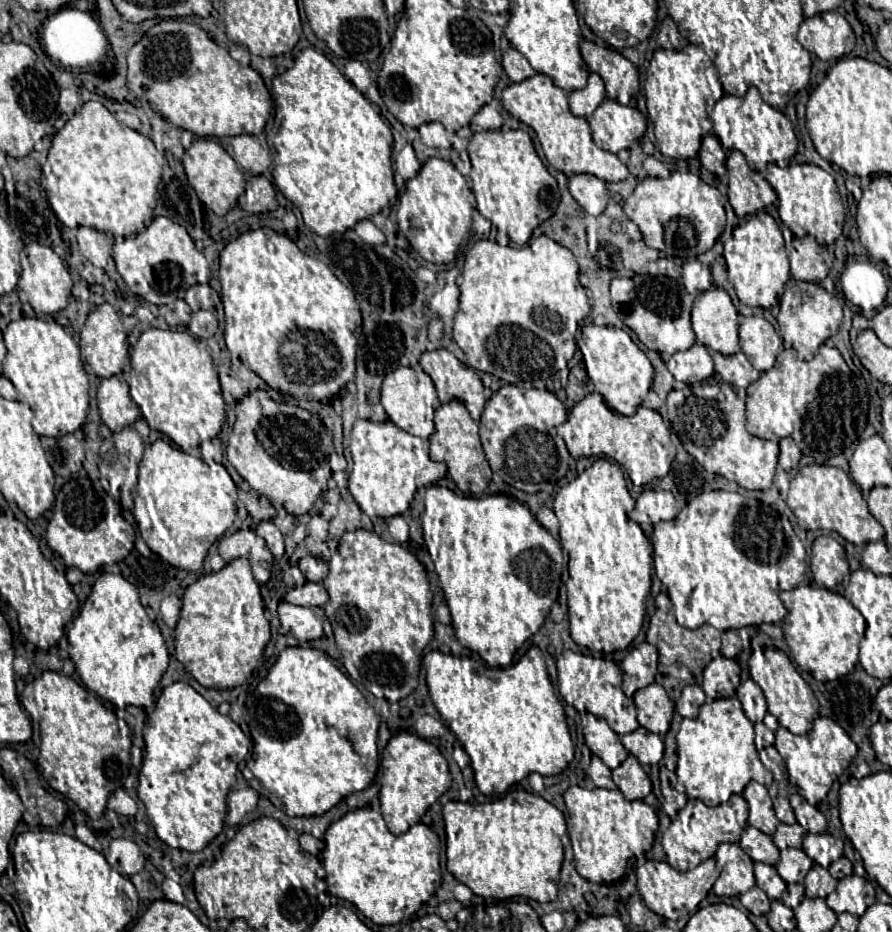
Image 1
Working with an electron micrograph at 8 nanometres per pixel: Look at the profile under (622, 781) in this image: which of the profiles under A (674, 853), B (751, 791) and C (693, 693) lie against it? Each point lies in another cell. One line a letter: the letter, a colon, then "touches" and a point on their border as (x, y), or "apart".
A: apart
B: apart
C: apart

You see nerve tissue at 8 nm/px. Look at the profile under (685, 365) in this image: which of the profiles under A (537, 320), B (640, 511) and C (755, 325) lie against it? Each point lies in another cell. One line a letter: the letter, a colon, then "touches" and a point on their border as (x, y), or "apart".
A: apart
B: apart
C: apart

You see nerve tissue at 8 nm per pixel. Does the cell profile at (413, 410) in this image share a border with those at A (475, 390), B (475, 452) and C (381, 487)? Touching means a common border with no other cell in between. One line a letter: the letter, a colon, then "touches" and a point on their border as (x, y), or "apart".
A: touches (430, 379)
B: touches (434, 421)
C: touches (406, 431)

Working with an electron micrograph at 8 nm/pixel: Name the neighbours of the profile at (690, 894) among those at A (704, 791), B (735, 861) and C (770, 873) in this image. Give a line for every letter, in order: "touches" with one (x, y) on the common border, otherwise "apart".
A: apart
B: touches (717, 872)
C: apart

